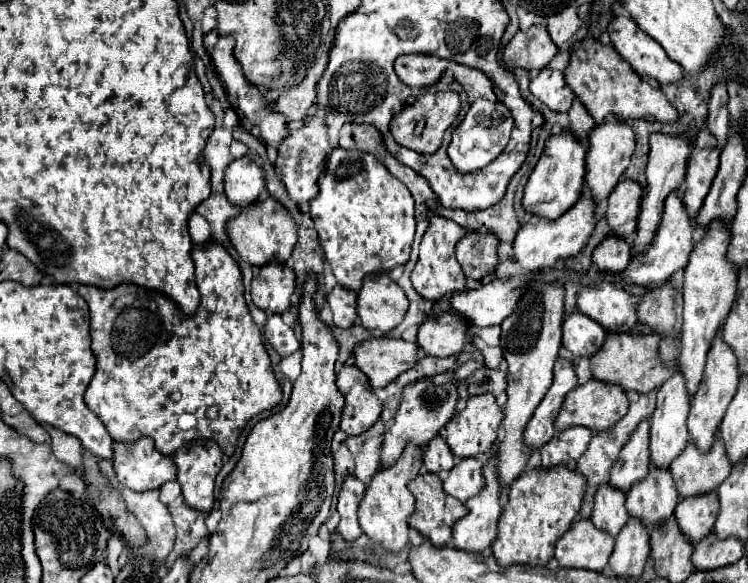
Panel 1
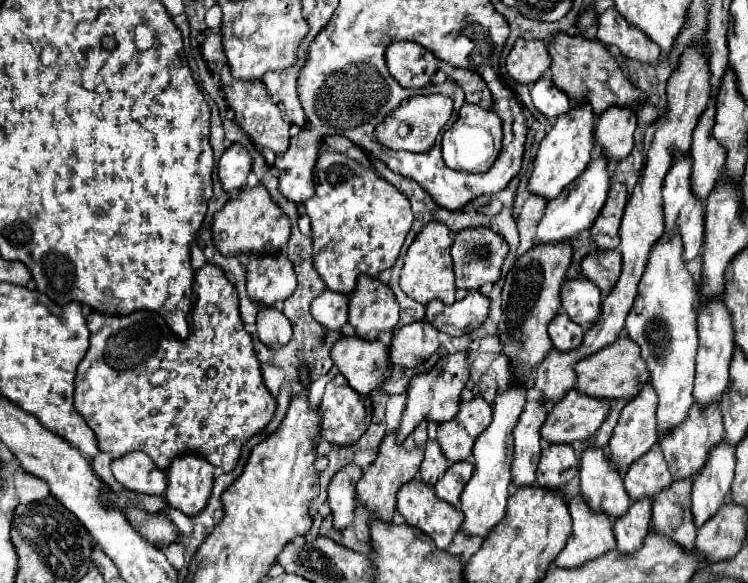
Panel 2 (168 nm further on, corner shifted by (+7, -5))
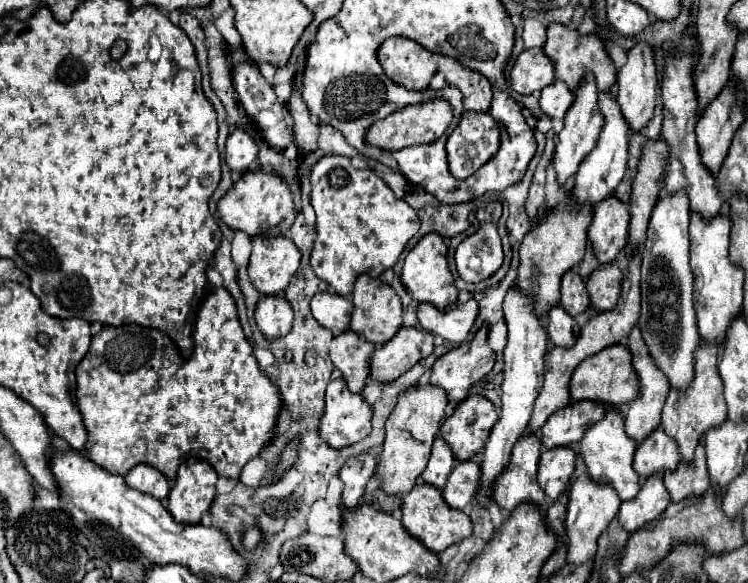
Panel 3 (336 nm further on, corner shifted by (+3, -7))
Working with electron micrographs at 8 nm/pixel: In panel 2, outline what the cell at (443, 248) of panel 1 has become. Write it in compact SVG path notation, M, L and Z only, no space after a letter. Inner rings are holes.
M428 222L428 226L416 236L412 246L404 256L404 266L400 274L400 288L412 296L420 304L428 304L438 298L444 304L454 304L454 274L452 274L452 258L450 258L452 238L450 230L440 222Z

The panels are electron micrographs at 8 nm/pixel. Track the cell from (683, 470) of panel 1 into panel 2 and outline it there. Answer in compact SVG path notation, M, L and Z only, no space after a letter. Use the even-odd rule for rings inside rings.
M694 404L688 420L684 420L684 424L680 424L680 428L676 428L676 432L672 432L672 436L668 436L668 440L664 440L664 444L660 444L660 448L668 462L668 470L670 470L670 474L676 474L676 480L680 480L680 478L694 480L694 476L706 466L710 450L714 446L718 446L722 440L724 440L724 426L720 420L718 404L716 404L716 408L708 408L708 412L704 412L704 416L696 416L696 404Z

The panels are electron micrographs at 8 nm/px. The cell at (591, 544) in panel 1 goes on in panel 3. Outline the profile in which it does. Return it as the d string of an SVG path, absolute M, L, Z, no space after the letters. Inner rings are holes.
M584 462L574 472L576 480L572 482L570 488L570 498L568 498L568 514L566 514L566 528L568 528L568 564L586 564L594 558L596 554L596 540L598 536L608 528L608 522L616 516L620 508L620 498L616 490L608 484L598 484L592 482L590 474L586 472Z

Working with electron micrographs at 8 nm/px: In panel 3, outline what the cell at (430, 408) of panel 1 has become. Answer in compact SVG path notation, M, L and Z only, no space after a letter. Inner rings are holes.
M484 324L470 342L460 344L458 348L446 352L444 356L440 356L434 366L432 366L432 376L430 376L430 384L432 386L440 386L446 390L448 400L454 402L462 402L468 396L468 390L472 384L476 384L478 380L482 380L494 366L496 362L496 352L488 346L488 326Z

